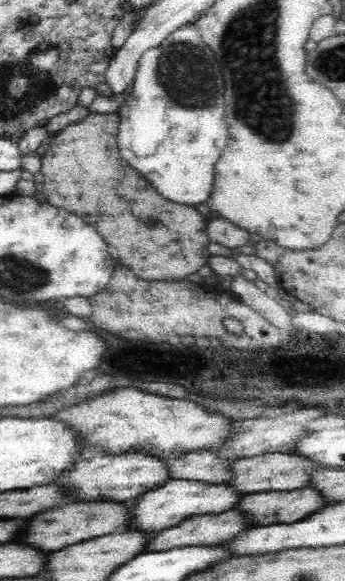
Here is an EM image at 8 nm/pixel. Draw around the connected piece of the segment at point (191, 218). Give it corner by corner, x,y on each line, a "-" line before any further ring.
90,112
82,121
52,134
50,147
41,157
41,168
34,175
37,191
45,195
47,203
83,218
105,240
109,255
125,263
139,279
183,280
209,259
206,217
193,206
163,201
129,167
118,147
118,125
118,113

